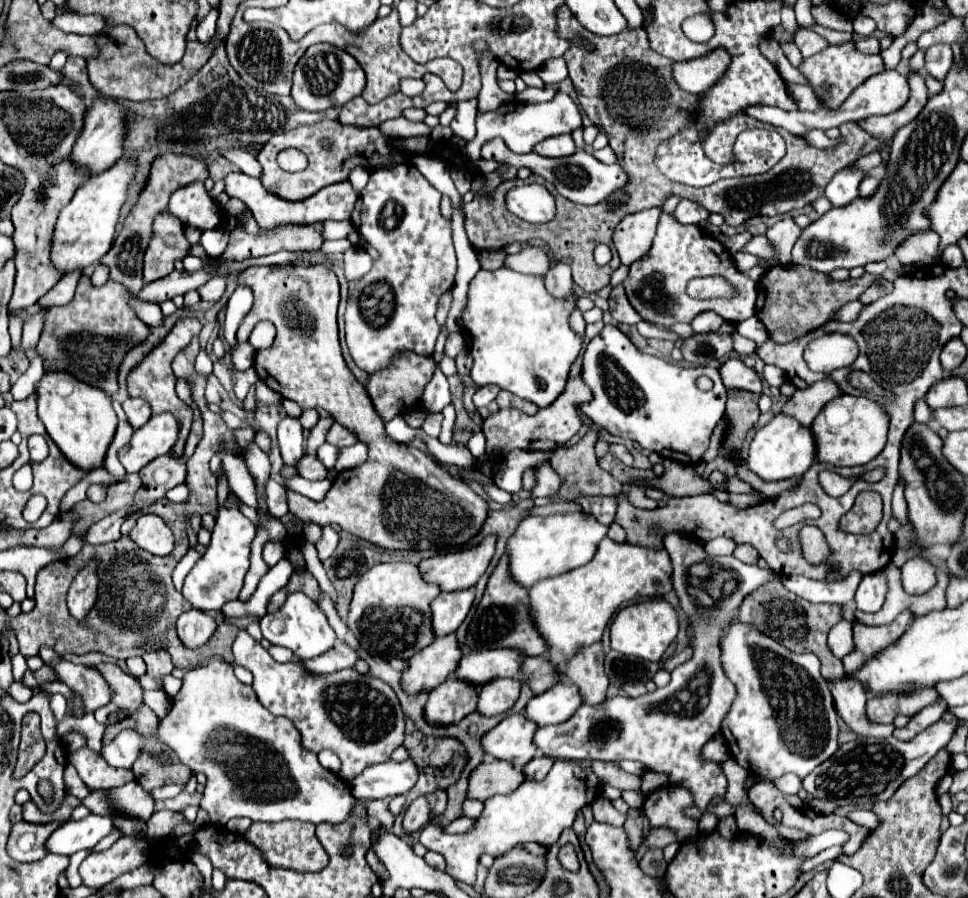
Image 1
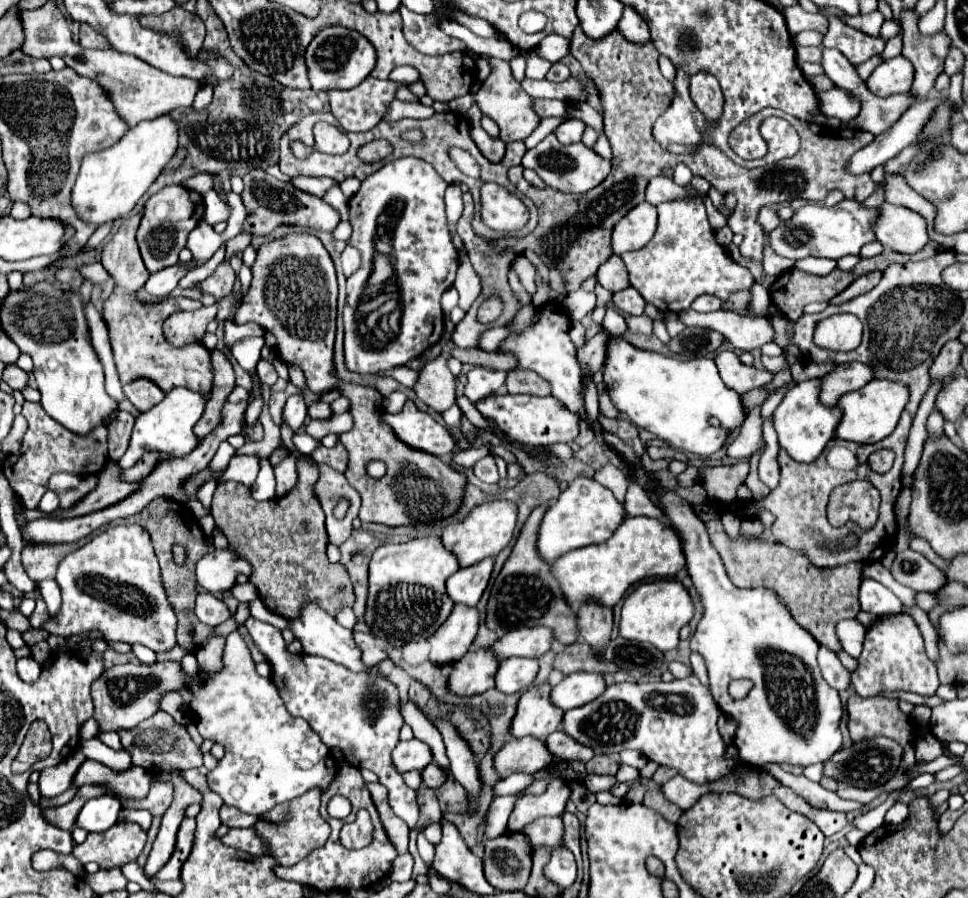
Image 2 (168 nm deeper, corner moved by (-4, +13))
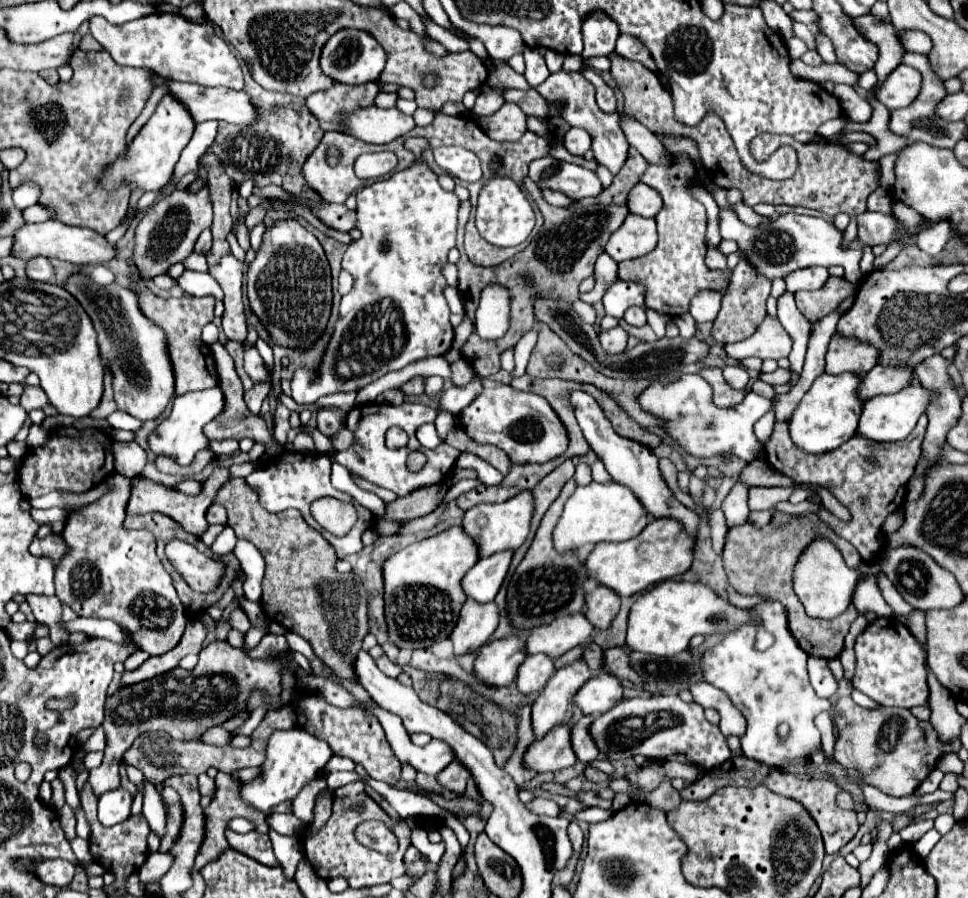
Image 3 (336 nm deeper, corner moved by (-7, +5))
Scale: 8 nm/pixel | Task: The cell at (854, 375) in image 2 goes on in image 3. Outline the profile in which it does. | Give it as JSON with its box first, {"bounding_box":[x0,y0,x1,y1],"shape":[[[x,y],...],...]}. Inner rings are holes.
{"bounding_box":[858,365,912,401],"shape":[[[876,365],[866,375],[860,377],[858,395],[862,401],[866,401],[868,397],[874,397],[874,395],[896,393],[896,391],[904,389],[910,383],[910,379],[912,379],[912,371],[908,371],[904,367]]]}

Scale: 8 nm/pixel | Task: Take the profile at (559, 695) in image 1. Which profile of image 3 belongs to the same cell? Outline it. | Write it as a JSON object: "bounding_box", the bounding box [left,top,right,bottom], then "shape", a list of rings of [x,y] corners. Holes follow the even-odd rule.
{"bounding_box":[574,671,622,715],"shape":[[[604,671],[588,679],[574,695],[574,705],[584,715],[600,715],[622,699],[622,685],[616,677],[608,677]]]}

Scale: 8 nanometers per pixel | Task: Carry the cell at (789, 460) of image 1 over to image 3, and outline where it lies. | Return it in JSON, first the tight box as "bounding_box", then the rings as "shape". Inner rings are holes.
{"bounding_box":[788,373,862,455],"shape":[[[822,373],[812,387],[804,393],[802,401],[794,409],[788,427],[794,445],[810,455],[828,453],[842,443],[846,443],[854,433],[862,409],[862,401],[856,397],[856,387],[860,383],[860,375],[842,373],[842,375],[828,375]]]}

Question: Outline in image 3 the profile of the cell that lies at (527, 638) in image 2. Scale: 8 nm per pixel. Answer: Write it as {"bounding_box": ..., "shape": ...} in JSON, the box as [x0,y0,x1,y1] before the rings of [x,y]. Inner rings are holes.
{"bounding_box":[526,613,594,659],"shape":[[[580,613],[576,617],[560,617],[560,619],[552,621],[550,625],[536,627],[526,641],[526,651],[528,651],[528,655],[544,653],[552,659],[558,659],[568,649],[588,641],[592,631],[594,629],[588,623],[588,619],[584,617],[584,613]]]}

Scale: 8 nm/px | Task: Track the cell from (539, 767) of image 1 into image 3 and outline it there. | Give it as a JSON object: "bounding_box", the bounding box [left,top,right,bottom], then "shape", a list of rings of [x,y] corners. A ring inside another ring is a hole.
{"bounding_box":[570,715,598,763],"shape":[[[592,715],[582,717],[572,725],[570,737],[572,737],[572,749],[576,753],[576,759],[582,763],[590,763],[598,757],[596,745],[592,745],[592,737],[588,737],[588,721],[592,721]]]}

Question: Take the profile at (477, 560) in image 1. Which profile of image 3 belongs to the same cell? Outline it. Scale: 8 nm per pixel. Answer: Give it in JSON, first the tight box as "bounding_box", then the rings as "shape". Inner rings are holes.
{"bounding_box":[462,491,532,559],"shape":[[[524,491],[504,503],[496,503],[496,505],[484,503],[468,509],[462,519],[462,529],[474,539],[480,559],[486,559],[498,551],[508,551],[508,549],[516,551],[528,537],[530,519],[532,519],[532,495],[530,491]]]}

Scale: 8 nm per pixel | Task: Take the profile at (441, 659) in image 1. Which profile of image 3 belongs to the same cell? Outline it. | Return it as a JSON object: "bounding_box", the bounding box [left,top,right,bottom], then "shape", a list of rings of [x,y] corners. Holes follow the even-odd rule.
{"bounding_box":[450,599,498,655],"shape":[[[468,599],[460,611],[456,629],[450,639],[454,643],[454,655],[478,651],[494,633],[498,625],[498,611],[494,603],[476,603]]]}

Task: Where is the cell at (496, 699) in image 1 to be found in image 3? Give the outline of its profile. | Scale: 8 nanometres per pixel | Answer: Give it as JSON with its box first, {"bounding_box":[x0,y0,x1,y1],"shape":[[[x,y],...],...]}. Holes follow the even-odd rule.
{"bounding_box":[516,655,554,695],"shape":[[[528,655],[522,665],[518,667],[518,675],[516,675],[516,687],[520,693],[528,695],[528,693],[538,693],[538,689],[542,689],[546,685],[546,681],[550,679],[554,671],[554,661],[548,655]]]}

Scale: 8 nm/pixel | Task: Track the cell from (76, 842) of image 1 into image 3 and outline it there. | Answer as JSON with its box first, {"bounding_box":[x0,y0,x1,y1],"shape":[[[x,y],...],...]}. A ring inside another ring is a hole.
{"bounding_box":[98,789,132,827],"shape":[[[124,789],[108,791],[98,799],[98,821],[104,827],[112,827],[130,817],[132,795]]]}

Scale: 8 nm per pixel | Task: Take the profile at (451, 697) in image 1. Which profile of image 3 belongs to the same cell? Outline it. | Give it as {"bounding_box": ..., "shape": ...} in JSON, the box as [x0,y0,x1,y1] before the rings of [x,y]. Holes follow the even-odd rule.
{"bounding_box":[474,637,524,687],"shape":[[[516,637],[486,643],[478,651],[478,657],[474,661],[474,675],[480,683],[488,687],[510,685],[524,657],[524,643]]]}

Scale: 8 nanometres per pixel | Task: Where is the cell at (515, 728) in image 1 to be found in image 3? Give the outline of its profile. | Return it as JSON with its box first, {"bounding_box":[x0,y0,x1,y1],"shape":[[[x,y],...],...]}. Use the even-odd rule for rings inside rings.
{"bounding_box":[532,661,592,739],"shape":[[[574,661],[558,669],[532,705],[532,729],[536,739],[544,739],[558,725],[568,725],[574,715],[572,695],[592,677],[584,661]]]}

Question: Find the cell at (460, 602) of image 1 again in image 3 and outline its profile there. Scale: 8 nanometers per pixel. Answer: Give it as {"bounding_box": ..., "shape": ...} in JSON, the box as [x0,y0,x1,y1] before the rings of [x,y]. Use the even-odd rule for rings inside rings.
{"bounding_box":[462,551,512,603],"shape":[[[512,551],[494,553],[492,557],[480,559],[462,579],[462,589],[466,597],[478,603],[490,603],[504,581],[510,559],[512,559]]]}

